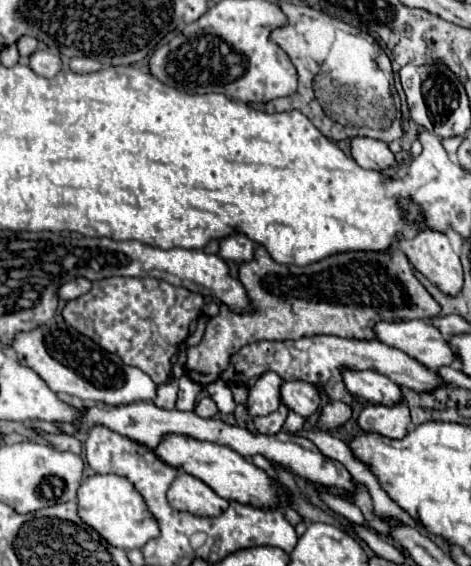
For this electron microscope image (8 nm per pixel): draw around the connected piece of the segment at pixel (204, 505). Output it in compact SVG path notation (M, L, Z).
M181 472L167 492L169 504L179 512L189 512L201 518L215 518L221 516L229 502L217 496L203 480Z

